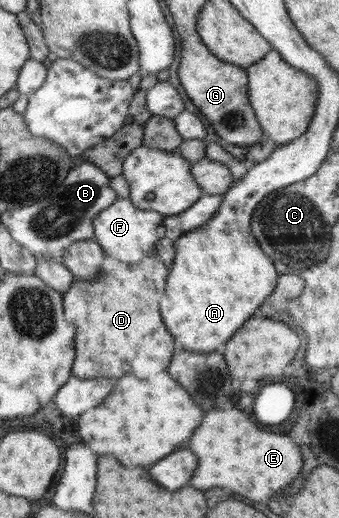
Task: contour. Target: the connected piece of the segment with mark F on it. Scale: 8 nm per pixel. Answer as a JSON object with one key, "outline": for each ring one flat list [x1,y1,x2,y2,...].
{"outline":[[117,198,116,201,102,210,93,219,94,236,103,250,111,258,127,264,141,262,156,252,156,243,165,237,164,216,155,211,137,208,128,198]]}

